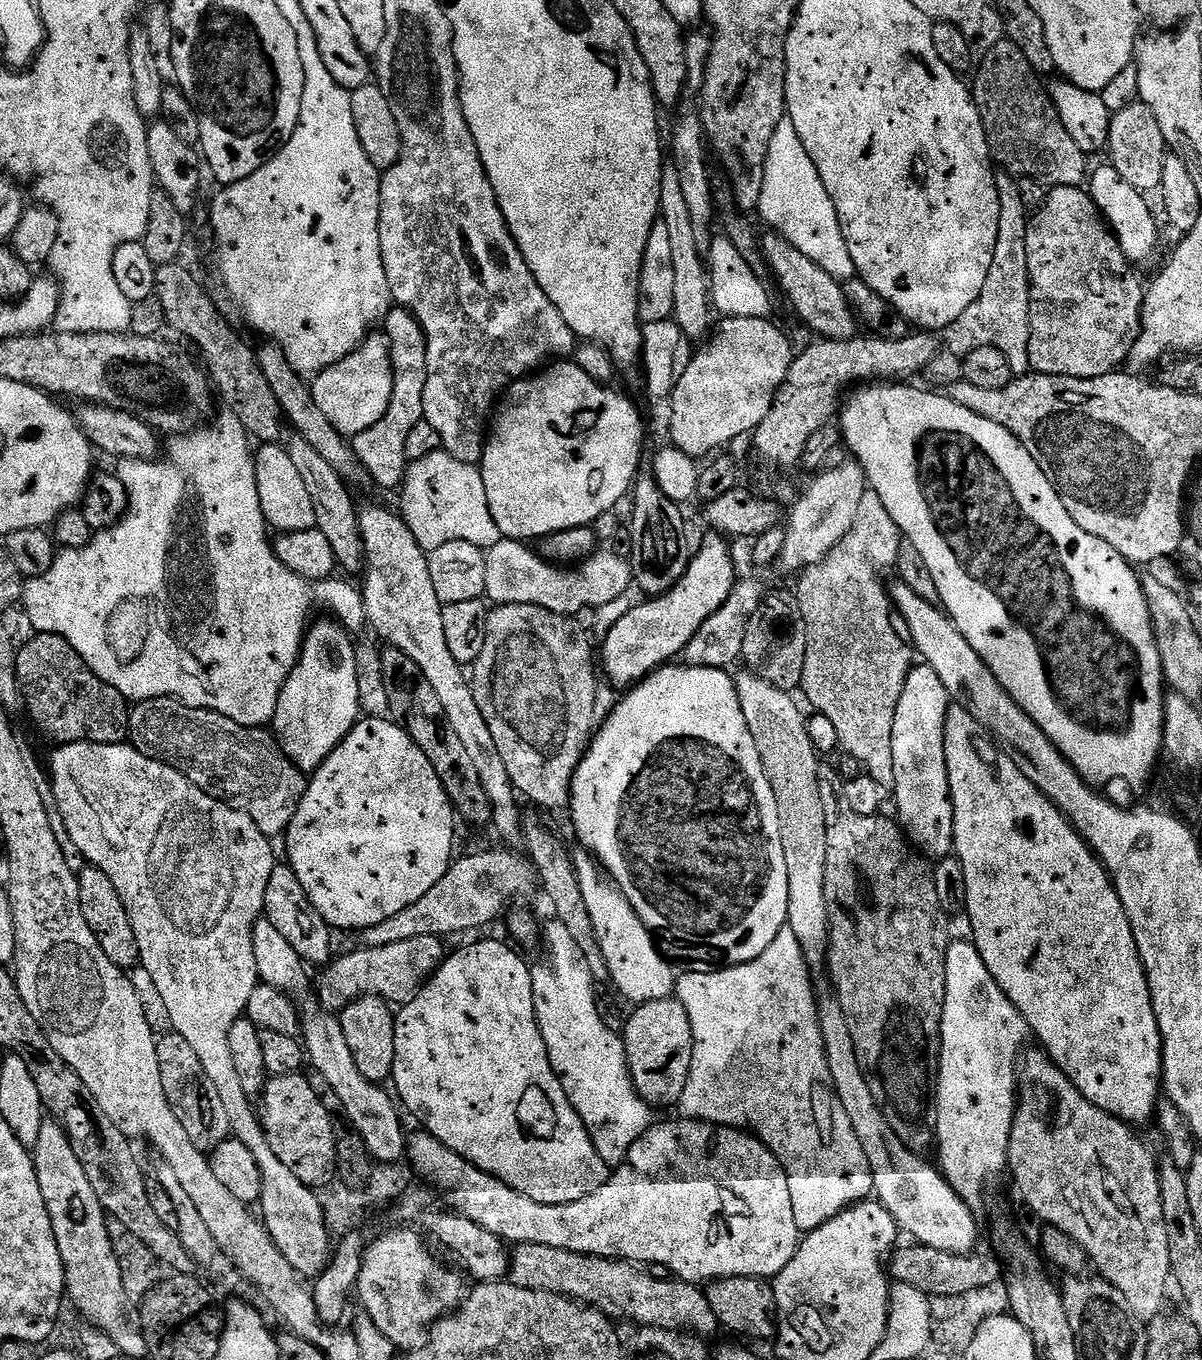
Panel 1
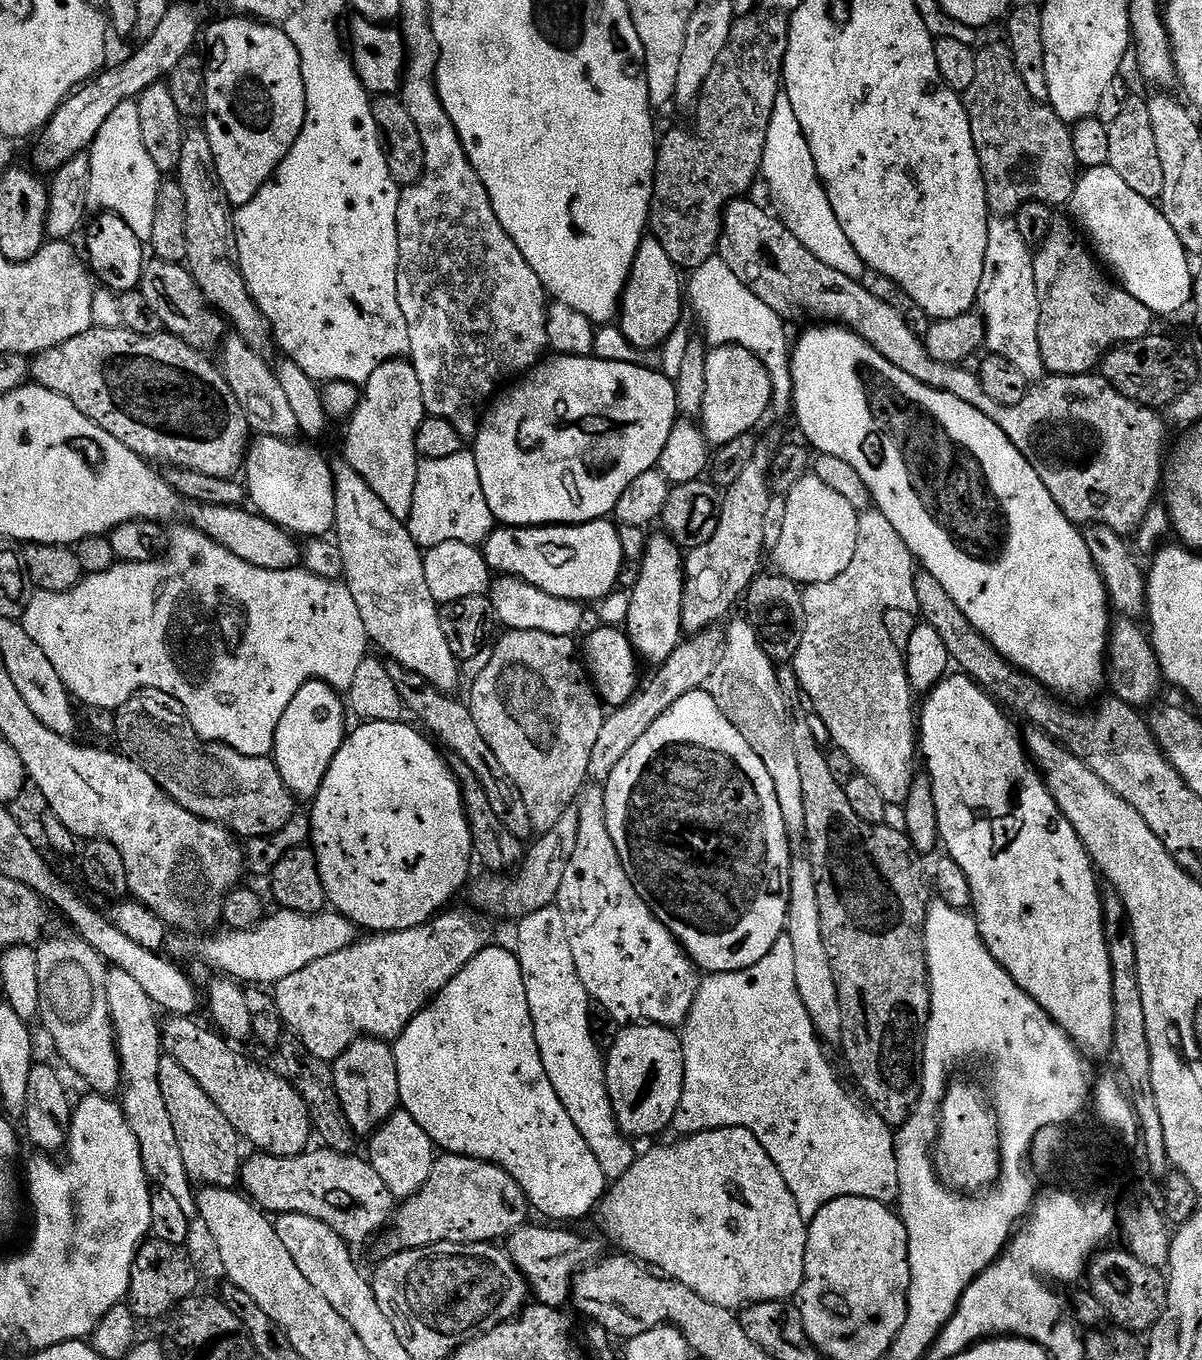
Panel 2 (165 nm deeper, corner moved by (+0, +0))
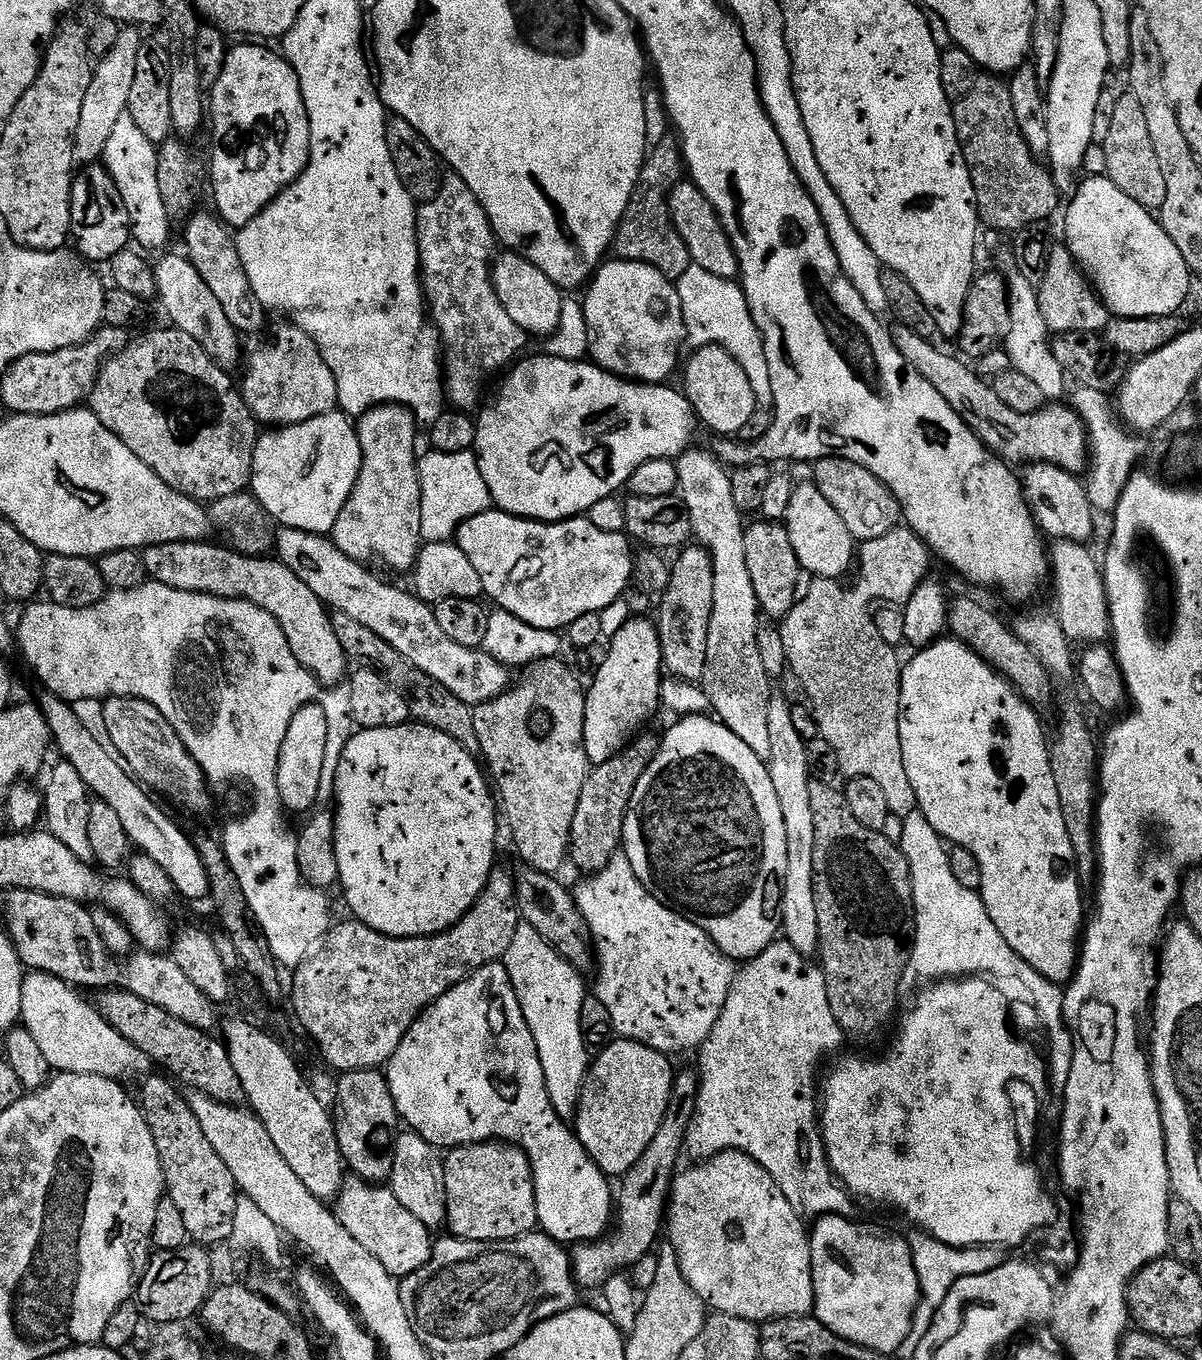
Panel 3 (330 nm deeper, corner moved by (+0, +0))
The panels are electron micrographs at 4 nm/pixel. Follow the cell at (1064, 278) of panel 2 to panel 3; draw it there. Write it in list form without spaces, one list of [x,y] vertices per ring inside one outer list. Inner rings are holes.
[[[1056,242],[1050,254],[1045,280],[1038,287],[1038,303],[1049,333],[1090,332],[1103,333],[1110,321],[1110,313],[1092,283],[1072,256],[1067,243]]]

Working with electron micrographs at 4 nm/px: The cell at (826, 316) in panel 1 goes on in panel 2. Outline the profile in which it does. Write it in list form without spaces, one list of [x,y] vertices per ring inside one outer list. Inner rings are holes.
[[[752,198],[733,200],[724,209],[724,225],[720,235],[718,255],[742,286],[746,286],[770,310],[774,310],[785,321],[795,316],[809,316],[812,322],[827,322],[832,326],[848,328],[858,338],[862,338],[886,362],[898,366],[902,374],[910,374],[910,378],[918,378],[922,386],[930,386],[934,390],[942,390],[946,394],[954,394],[954,398],[962,398],[962,402],[970,402],[974,410],[982,410],[986,418],[990,418],[1010,438],[1010,442],[1034,466],[1038,478],[1050,490],[1050,498],[1058,502],[1065,518],[1077,526],[1101,524],[1121,534],[1132,534],[1140,528],[1146,514],[1157,503],[1162,492],[1162,477],[1166,467],[1166,448],[1164,452],[1165,417],[1159,411],[1142,408],[1133,400],[1127,400],[1110,382],[1100,374],[1086,376],[1053,376],[1045,375],[1040,383],[1029,387],[1026,398],[1018,402],[1018,406],[998,406],[982,390],[979,376],[967,373],[961,365],[938,362],[928,356],[928,351],[921,337],[914,335],[904,324],[902,314],[894,310],[894,306],[886,306],[879,298],[874,298],[870,290],[860,280],[846,278],[846,274],[834,270],[834,266],[826,266],[826,262],[818,262],[802,242],[789,230],[779,215],[771,216],[764,208],[759,208]]]

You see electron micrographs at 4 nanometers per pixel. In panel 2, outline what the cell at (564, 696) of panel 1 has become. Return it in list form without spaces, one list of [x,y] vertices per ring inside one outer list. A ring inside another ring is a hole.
[[[508,630],[504,634],[491,647],[486,670],[471,681],[472,697],[467,697],[466,703],[474,714],[474,722],[478,722],[478,730],[482,730],[482,738],[486,738],[499,764],[510,774],[510,782],[518,786],[518,794],[522,794],[522,802],[526,802],[530,814],[533,833],[543,834],[558,826],[558,818],[562,818],[585,791],[589,783],[590,754],[602,730],[606,708],[592,687],[573,637],[538,630]]]

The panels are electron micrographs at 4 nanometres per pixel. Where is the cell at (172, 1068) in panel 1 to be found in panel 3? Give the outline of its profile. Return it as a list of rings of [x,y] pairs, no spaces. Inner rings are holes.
[[[167,1075],[147,1077],[144,1090],[138,1095],[138,1103],[143,1111],[146,1122],[150,1126],[150,1134],[154,1134],[154,1146],[158,1146],[158,1154],[164,1167],[164,1186],[167,1199],[178,1206],[182,1218],[186,1218],[186,1230],[189,1237],[200,1246],[217,1246],[233,1239],[234,1218],[238,1210],[240,1196],[236,1187],[234,1174],[226,1167],[226,1162],[218,1158],[218,1150],[210,1146],[210,1138],[202,1132],[202,1122],[194,1116],[194,1110],[188,1105],[187,1095]]]

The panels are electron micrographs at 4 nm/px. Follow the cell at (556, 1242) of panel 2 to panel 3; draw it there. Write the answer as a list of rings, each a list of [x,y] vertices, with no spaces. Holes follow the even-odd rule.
[[[695,1071],[675,1073],[672,1081],[672,1097],[666,1110],[666,1118],[654,1134],[654,1142],[646,1148],[644,1155],[633,1168],[622,1177],[624,1189],[618,1192],[618,1211],[614,1216],[614,1227],[603,1238],[586,1244],[577,1244],[571,1249],[572,1275],[581,1289],[603,1289],[607,1280],[621,1270],[629,1270],[639,1260],[648,1256],[648,1251],[662,1236],[666,1224],[666,1213],[672,1190],[672,1182],[678,1175],[676,1163],[680,1152],[685,1151],[688,1127],[696,1116],[696,1103],[700,1097],[700,1077]]]

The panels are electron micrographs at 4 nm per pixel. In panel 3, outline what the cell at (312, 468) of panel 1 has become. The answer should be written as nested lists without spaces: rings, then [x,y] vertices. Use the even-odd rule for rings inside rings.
[[[187,255],[164,256],[160,260],[160,265],[158,263],[155,265],[154,271],[158,304],[164,307],[165,314],[172,319],[171,327],[190,334],[190,338],[194,338],[194,342],[198,342],[202,350],[210,354],[210,358],[219,368],[233,370],[232,368],[238,367],[239,364],[241,367],[241,333],[236,331],[230,318],[226,318],[226,310],[222,310],[222,302],[218,302],[210,286],[202,282],[202,274],[198,274],[198,270]]]

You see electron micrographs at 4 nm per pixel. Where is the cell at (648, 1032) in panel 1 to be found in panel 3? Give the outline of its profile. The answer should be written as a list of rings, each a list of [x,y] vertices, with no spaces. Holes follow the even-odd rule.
[[[613,1039],[607,1048],[595,1053],[588,1069],[588,1077],[584,1079],[584,1089],[580,1095],[580,1106],[576,1111],[574,1131],[582,1146],[590,1154],[590,1158],[609,1178],[622,1178],[646,1154],[650,1142],[654,1142],[654,1134],[662,1126],[666,1118],[666,1110],[672,1097],[672,1081],[674,1079],[673,1061],[664,1053],[650,1046],[642,1046],[642,1042]]]

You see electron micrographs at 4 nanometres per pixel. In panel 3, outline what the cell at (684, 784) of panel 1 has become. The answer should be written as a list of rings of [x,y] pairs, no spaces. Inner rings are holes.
[[[705,714],[703,716],[685,716],[677,719],[675,723],[676,725],[674,725],[673,728],[665,734],[664,742],[659,743],[656,750],[656,757],[652,759],[650,766],[646,770],[646,774],[642,776],[634,794],[632,795],[632,802],[628,807],[628,814],[624,819],[624,843],[622,845],[623,855],[627,856],[630,866],[634,866],[634,874],[638,874],[638,878],[642,882],[642,886],[646,886],[646,890],[650,890],[650,894],[654,894],[654,898],[661,900],[667,908],[672,908],[675,912],[681,912],[687,920],[694,922],[694,926],[698,926],[702,930],[706,930],[706,934],[718,946],[718,950],[722,950],[722,954],[726,954],[734,962],[755,960],[756,957],[766,951],[769,946],[776,943],[782,932],[780,899],[784,897],[784,879],[786,878],[786,862],[788,861],[788,855],[786,854],[786,822],[782,822],[782,806],[778,802],[778,793],[774,791],[774,782],[768,773],[767,763],[760,760],[758,758],[758,754],[754,754],[754,750],[750,750],[750,746],[746,746],[746,742],[742,742],[742,738],[738,738],[738,734],[734,734],[719,719]]]

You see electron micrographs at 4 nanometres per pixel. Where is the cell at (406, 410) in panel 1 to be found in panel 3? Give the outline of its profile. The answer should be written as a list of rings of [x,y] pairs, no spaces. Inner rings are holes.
[[[391,402],[378,404],[359,417],[364,462],[360,478],[330,533],[333,543],[350,559],[361,562],[381,560],[396,572],[411,573],[416,567],[423,536],[415,419],[412,409]]]

